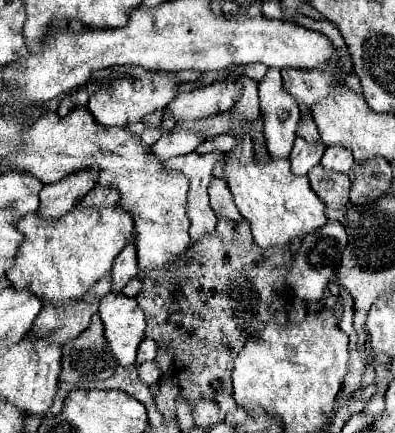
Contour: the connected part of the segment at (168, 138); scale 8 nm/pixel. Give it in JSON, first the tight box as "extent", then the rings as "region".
{"extent":[150,131,204,161],"region":[[[170,131],[164,133],[152,147],[150,147],[150,155],[158,161],[166,161],[170,157],[176,155],[186,155],[190,151],[194,151],[198,147],[198,143],[202,143],[204,137],[198,133],[188,133],[188,131]]]}

